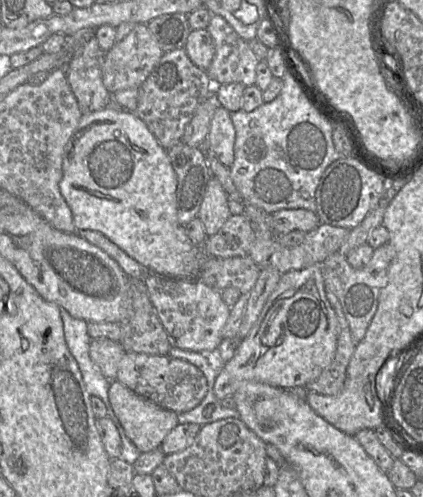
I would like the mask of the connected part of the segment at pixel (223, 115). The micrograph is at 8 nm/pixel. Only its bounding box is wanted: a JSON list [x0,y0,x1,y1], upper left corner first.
[207,105,235,167]

